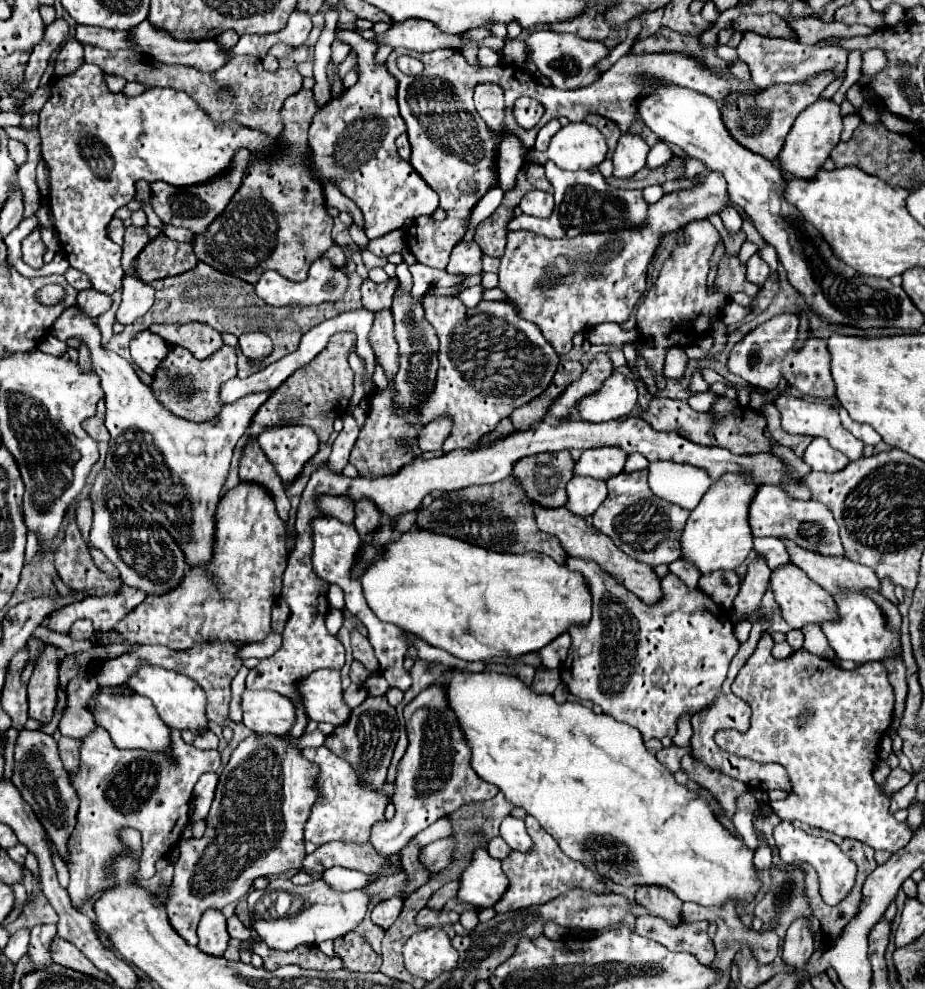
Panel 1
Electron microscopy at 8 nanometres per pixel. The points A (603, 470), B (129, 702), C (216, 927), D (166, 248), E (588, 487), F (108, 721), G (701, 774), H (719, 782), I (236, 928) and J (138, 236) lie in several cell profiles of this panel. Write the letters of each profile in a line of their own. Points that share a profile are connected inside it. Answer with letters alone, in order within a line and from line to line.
A
B F
C
D
E
G H
I
J

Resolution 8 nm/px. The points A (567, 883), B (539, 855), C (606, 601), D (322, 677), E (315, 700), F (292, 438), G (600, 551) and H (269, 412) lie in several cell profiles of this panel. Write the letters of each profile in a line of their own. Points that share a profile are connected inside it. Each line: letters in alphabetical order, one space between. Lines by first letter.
A B
C
D E
F
G
H

